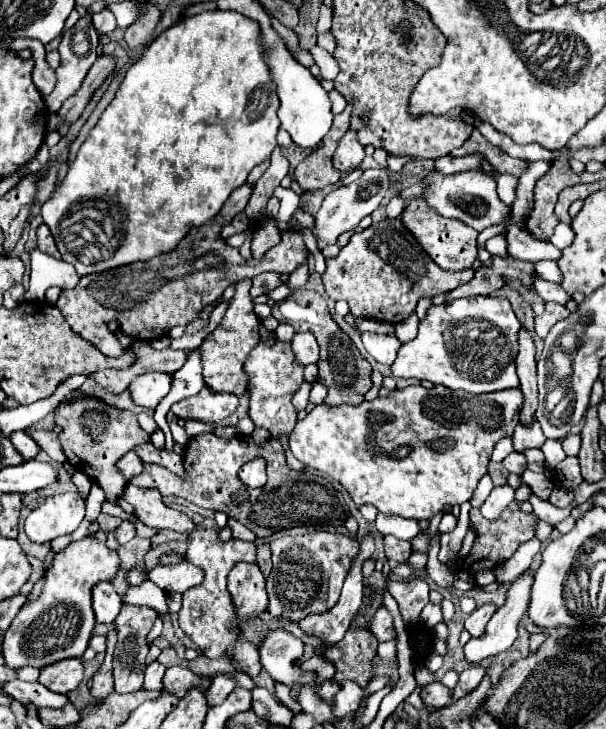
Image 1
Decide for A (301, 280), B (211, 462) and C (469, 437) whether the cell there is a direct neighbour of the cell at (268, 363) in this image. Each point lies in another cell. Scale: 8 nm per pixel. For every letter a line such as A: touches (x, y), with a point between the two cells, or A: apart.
A: apart
B: touches (284, 456)
C: touches (290, 448)

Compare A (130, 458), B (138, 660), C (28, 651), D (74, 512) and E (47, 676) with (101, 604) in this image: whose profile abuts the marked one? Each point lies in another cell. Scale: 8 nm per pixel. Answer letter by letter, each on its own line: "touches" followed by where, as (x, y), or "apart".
A: apart
B: touches (118, 612)
C: touches (91, 597)
D: apart
E: apart

